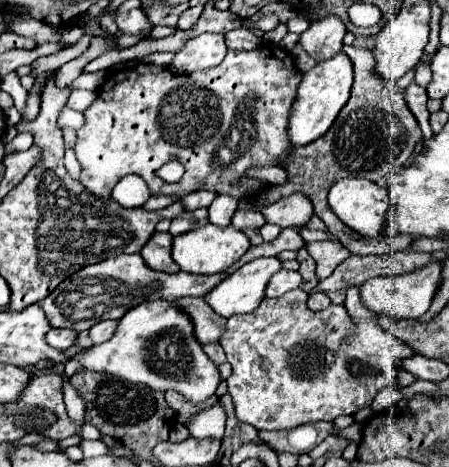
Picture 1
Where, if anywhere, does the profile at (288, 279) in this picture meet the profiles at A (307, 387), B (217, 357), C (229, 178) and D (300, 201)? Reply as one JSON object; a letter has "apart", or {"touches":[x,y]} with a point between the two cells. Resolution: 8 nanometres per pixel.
{"A":{"touches":[281,295]},"B":"apart","C":"apart","D":"apart"}

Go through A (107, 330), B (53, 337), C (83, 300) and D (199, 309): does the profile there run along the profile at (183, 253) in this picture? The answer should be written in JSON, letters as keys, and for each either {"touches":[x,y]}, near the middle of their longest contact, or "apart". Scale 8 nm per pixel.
{"A":"apart","B":"apart","C":{"touches":[200,274]},"D":"apart"}

